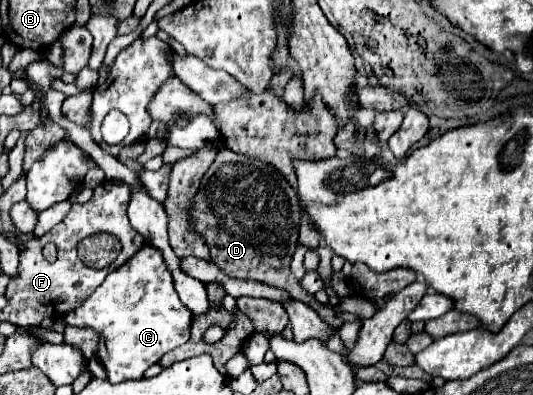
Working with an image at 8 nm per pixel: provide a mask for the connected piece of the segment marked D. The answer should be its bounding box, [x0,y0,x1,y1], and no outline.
[192,148,344,328]

